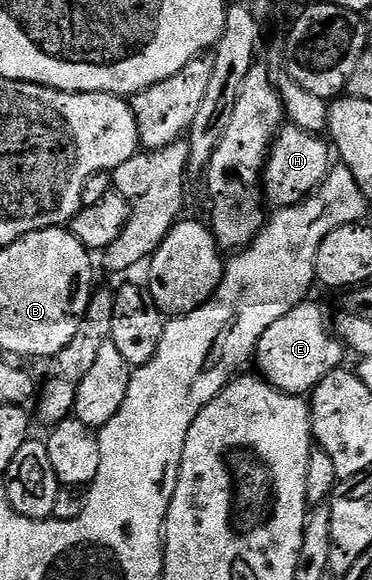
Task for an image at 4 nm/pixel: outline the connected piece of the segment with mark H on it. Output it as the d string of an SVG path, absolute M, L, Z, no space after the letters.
M291 124L285 125L276 135L262 175L264 200L269 207L297 206L319 190L334 165L333 151L324 140L319 134L311 134Z

